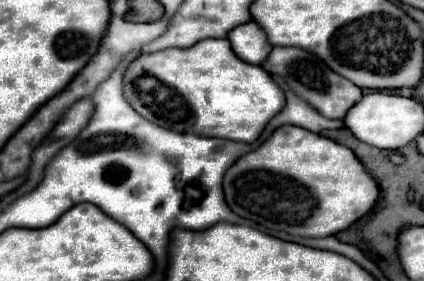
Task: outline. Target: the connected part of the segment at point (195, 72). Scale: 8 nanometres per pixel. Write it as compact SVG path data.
M201 40L191 48L165 48L135 58L123 74L123 96L145 120L175 132L191 132L197 136L215 136L235 142L255 142L265 124L285 106L283 90L273 78L255 64L239 60L229 40Z

